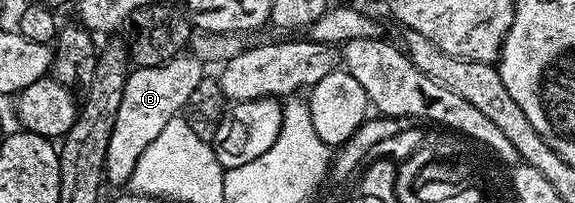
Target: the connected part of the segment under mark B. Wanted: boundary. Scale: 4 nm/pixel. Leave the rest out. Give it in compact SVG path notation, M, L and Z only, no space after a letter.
M195 56L184 57L174 57L160 66L137 66L129 73L126 92L122 92L122 105L118 107L118 120L114 120L114 132L110 132L110 144L106 148L104 178L107 181L127 183L131 179L134 164L138 164L138 156L142 156L142 152L150 148L150 144L154 144L158 132L166 128L169 120L183 111L186 100L190 100L194 88L198 88L198 84L206 76L205 63Z

